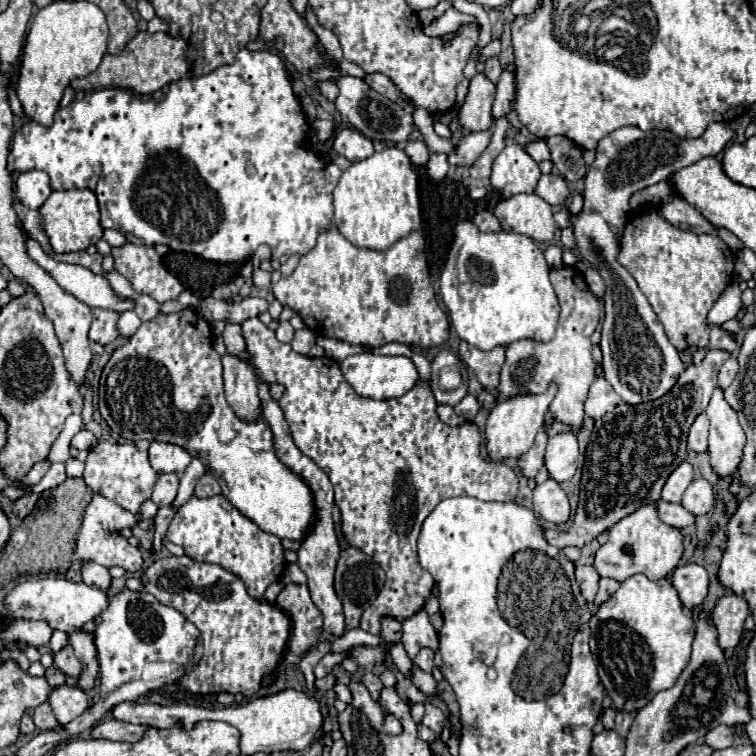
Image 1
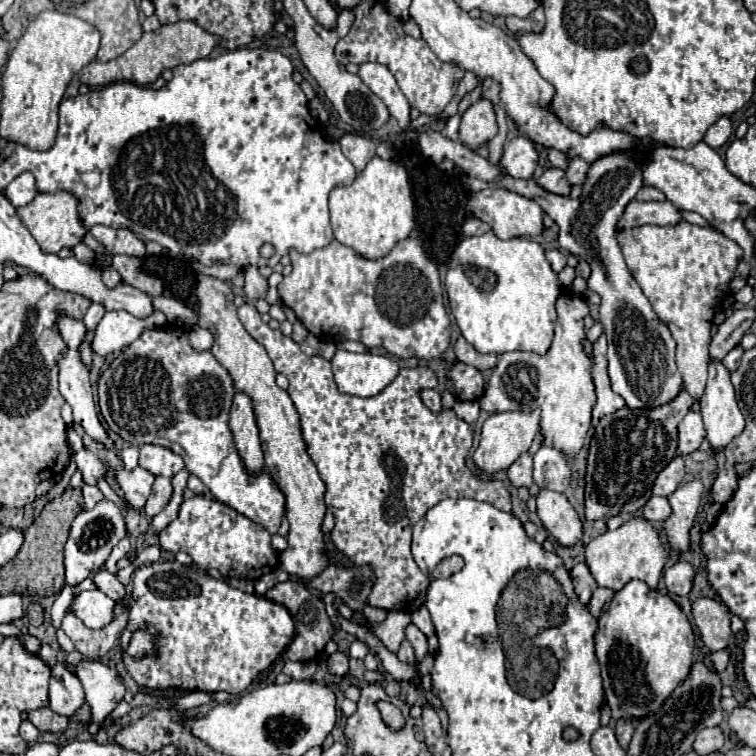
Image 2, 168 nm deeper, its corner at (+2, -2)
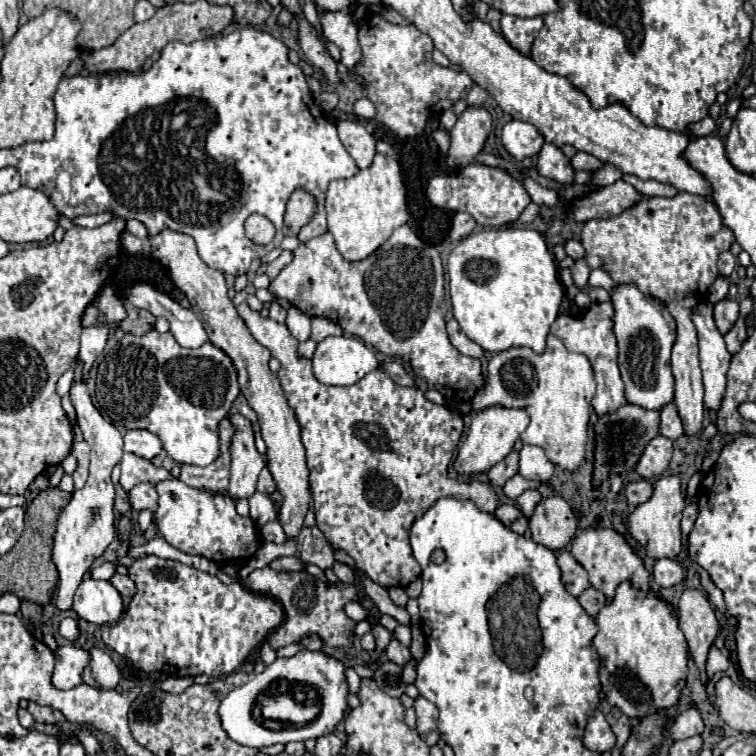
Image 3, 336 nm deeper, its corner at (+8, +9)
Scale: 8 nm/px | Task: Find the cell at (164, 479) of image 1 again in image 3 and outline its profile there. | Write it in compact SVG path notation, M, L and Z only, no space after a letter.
M140 483L130 489L128 493L130 505L134 511L144 511L144 509L156 509L156 491L152 483Z

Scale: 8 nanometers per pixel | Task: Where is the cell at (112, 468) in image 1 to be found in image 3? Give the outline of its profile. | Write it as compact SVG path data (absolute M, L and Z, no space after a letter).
M124 453L122 461L120 461L120 485L124 487L124 491L130 491L134 485L142 483L142 481L162 481L162 479L172 479L172 475L164 469L164 467L154 467L152 461L138 457L134 453Z

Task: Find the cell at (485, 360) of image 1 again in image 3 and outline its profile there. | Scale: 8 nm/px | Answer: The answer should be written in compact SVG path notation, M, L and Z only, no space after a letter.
M454 317L446 323L446 327L448 327L450 343L452 343L452 345L462 353L462 355L476 357L476 359L480 359L480 357L484 355L484 349L482 349L478 343L474 343L472 339L468 339L468 337L460 331L460 325L458 325L458 321L456 321Z

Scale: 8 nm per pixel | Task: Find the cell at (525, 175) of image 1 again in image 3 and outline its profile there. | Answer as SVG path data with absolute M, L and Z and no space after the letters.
M512 119L502 129L502 145L516 161L522 161L524 157L532 157L542 149L544 137L532 123Z

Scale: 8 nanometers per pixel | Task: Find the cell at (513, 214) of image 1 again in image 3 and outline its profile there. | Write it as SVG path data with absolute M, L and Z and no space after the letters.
M470 163L458 175L436 175L428 183L428 199L432 205L448 211L464 211L474 217L482 227L502 227L518 219L518 215L532 203L524 185L514 179L506 169Z

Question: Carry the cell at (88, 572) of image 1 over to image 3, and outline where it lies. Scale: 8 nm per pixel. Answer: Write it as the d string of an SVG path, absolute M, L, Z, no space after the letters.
M116 573L112 579L112 585L120 591L120 595L122 597L134 597L134 593L136 593L136 583L128 577L128 575L120 575L120 573Z

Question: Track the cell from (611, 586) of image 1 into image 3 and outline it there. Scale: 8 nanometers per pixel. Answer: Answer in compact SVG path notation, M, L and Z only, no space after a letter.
M586 589L580 597L578 597L578 601L580 601L580 605L582 605L582 609L590 615L590 617L596 617L598 613L600 613L600 609L604 607L604 595L600 593L600 591L596 591L596 589Z

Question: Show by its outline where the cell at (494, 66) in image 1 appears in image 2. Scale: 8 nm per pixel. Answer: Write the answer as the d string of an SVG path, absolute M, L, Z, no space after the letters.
M484 78L482 80L482 96L488 98L492 104L500 102L500 84L492 78Z

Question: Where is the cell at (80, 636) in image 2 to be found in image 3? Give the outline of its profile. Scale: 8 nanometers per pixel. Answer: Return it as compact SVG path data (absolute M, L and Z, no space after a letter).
M82 381L72 383L70 389L72 403L78 413L78 425L84 433L84 441L90 445L90 477L82 489L76 489L72 493L72 499L62 509L58 517L58 527L54 535L54 547L52 547L52 561L60 573L60 585L58 585L58 609L70 609L74 591L78 589L78 577L84 577L86 569L98 559L104 549L112 543L116 537L114 529L114 485L110 481L110 473L114 465L122 459L122 435L120 431L106 421L98 409L92 405L88 389Z

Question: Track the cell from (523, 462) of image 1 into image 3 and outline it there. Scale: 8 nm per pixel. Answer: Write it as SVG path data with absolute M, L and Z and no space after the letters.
M512 451L506 459L502 459L500 463L496 463L490 471L488 471L488 479L490 479L490 485L498 487L498 485L504 485L510 477L514 477L518 473L518 453Z

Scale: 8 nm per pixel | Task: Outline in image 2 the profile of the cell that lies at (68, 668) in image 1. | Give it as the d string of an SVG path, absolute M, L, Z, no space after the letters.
M82 660L76 664L76 676L80 678L86 702L92 710L92 720L88 722L88 732L94 736L102 720L118 706L124 696L124 680L114 670L98 660Z

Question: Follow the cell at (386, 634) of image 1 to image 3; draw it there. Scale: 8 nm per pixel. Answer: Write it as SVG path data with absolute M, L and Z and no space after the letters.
M334 561L332 571L334 571L336 577L338 577L340 581L344 581L344 583L352 583L352 581L354 581L354 571L352 571L348 565L340 563L340 561Z

